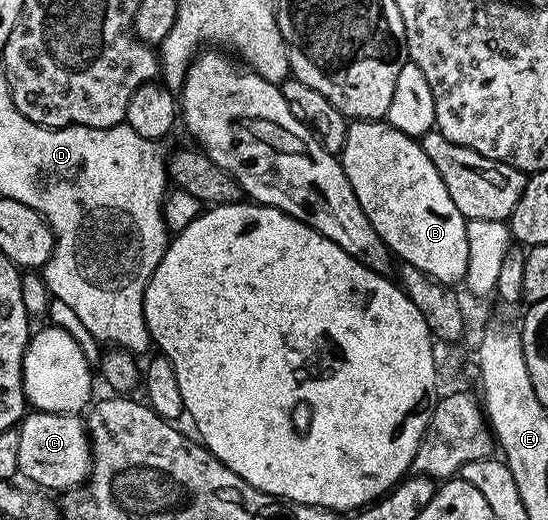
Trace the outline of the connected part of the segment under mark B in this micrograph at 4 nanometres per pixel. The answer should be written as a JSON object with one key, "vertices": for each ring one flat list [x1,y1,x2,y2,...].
{"vertices":[[360,119,347,128,341,162,345,177,349,177,349,185,353,185,353,193,357,193,361,209,365,209,365,217,369,217,373,229,377,229,386,241,392,256,399,258,400,255,403,263,421,269,421,273,433,277,438,283,462,284,465,269,469,269,468,219,457,205,453,205,453,197,449,197,449,189,445,189,441,173,437,173,437,169,433,169,433,161,425,157,422,142,393,129,386,121]]}

